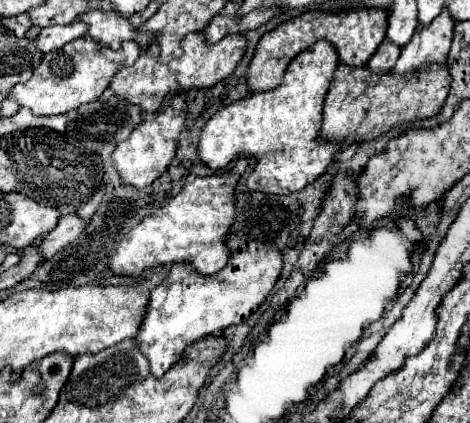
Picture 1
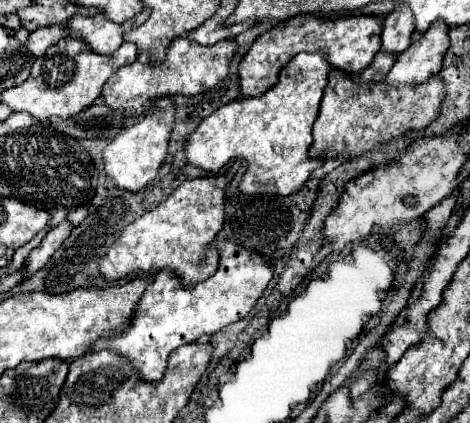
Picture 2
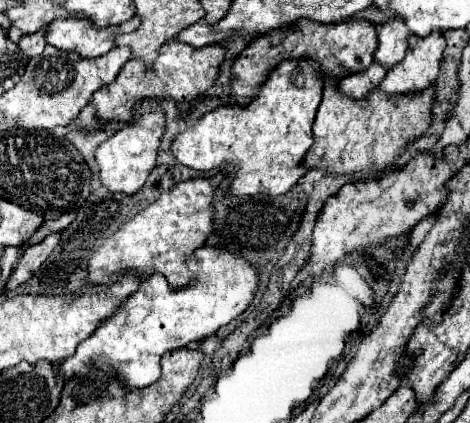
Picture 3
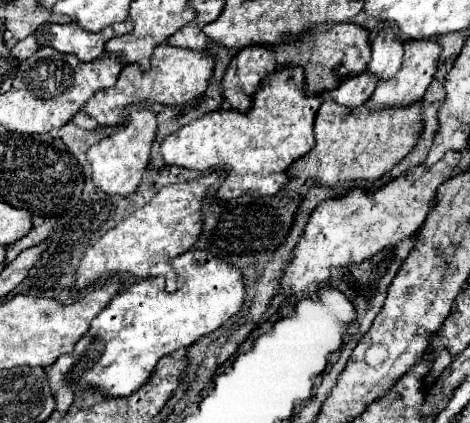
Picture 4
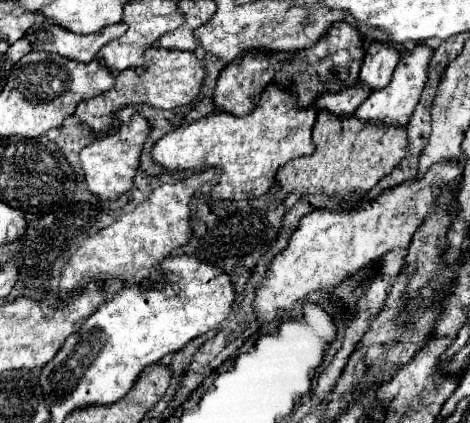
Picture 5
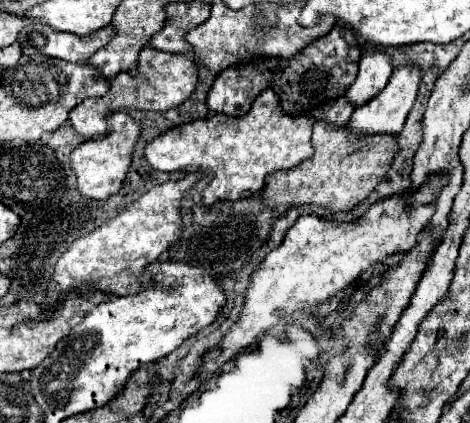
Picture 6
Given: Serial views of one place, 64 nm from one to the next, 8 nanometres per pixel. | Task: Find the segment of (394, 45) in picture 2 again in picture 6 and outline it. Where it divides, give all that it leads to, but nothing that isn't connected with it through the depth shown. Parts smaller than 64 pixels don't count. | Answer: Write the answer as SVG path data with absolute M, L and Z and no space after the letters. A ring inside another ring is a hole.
M368 50L360 58L358 76L350 84L350 88L346 90L344 98L350 100L350 104L354 108L360 108L360 106L368 104L388 84L390 74L392 74L390 56L386 56L382 52Z

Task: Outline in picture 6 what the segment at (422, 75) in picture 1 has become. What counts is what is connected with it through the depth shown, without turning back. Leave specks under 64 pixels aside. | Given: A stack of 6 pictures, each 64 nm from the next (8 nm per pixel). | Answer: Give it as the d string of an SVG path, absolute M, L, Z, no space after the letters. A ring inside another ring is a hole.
M316 122L312 134L314 156L304 160L286 172L276 172L266 178L266 188L260 192L260 198L266 206L300 206L300 204L318 204L326 210L342 210L348 212L358 206L368 194L376 188L382 176L388 172L392 156L396 154L396 138L394 136L368 136L358 144L350 144L346 140L348 130L330 128L328 124Z

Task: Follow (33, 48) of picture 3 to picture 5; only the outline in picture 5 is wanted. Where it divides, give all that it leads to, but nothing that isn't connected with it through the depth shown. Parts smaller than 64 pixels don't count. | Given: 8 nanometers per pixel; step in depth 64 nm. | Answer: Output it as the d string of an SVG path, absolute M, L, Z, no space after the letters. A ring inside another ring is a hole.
M18 40L18 42L14 42L8 50L6 50L6 54L4 54L4 58L8 60L8 62L12 62L12 64L16 64L24 54L28 54L30 52L30 44L28 44L28 40Z

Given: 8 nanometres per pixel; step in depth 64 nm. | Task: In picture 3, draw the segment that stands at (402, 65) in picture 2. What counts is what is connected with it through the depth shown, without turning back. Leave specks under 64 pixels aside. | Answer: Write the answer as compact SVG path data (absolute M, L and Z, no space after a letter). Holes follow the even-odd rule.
M432 32L432 36L424 36L424 40L410 36L406 58L384 76L378 90L386 96L394 96L416 94L430 88L438 76L442 52L444 38L440 32Z

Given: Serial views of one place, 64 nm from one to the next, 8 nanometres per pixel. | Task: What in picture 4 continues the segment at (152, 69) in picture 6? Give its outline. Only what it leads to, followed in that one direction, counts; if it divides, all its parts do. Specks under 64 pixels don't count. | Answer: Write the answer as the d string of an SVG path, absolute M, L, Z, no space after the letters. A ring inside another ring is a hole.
M160 44L154 48L148 72L140 72L136 64L124 66L118 76L118 84L114 84L110 90L96 92L92 100L84 104L82 112L92 116L98 126L120 126L124 120L124 110L138 102L158 102L164 106L186 104L206 90L208 78L212 76L212 68L214 58L208 56L206 50L184 50Z

